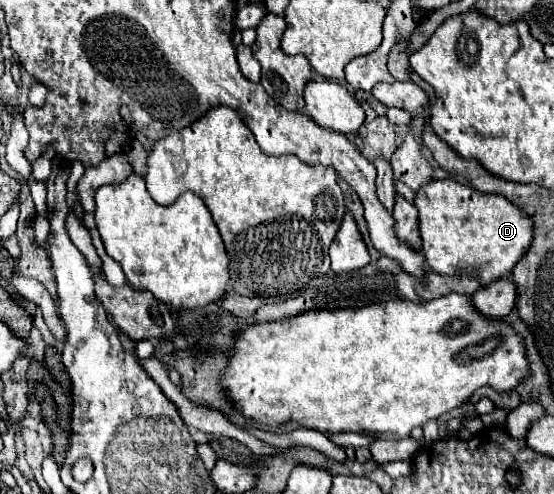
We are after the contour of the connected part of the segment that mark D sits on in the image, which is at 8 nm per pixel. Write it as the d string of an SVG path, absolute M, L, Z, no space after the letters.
M453 179L429 181L425 189L419 189L415 193L413 205L419 211L419 233L423 239L423 255L427 259L427 265L439 275L469 273L471 277L481 277L481 285L487 285L493 279L511 273L515 263L527 251L533 237L533 227L529 217L513 203L509 203L503 195L485 195Z

